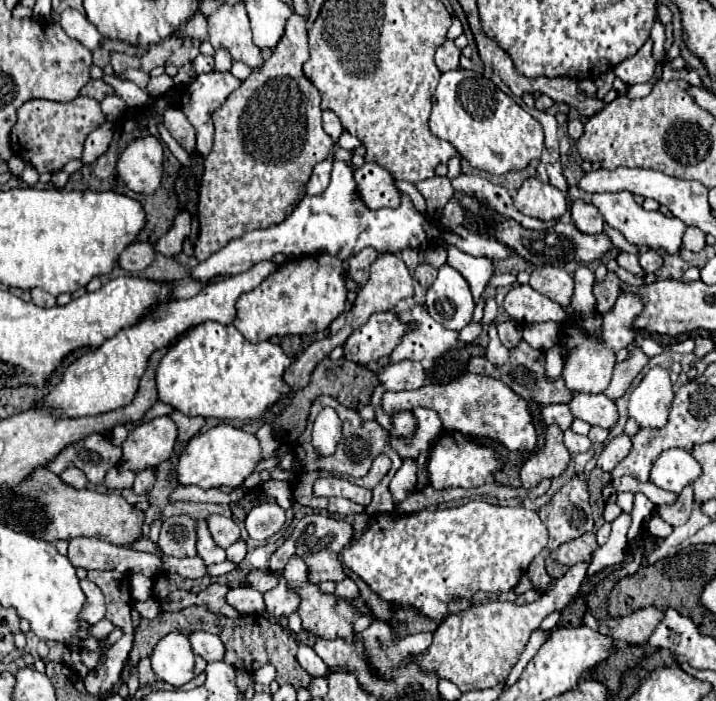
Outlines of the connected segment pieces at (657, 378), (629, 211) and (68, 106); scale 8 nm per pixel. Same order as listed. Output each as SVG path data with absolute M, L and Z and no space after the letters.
M653 367L631 391L629 417L633 417L639 427L665 427L671 401L673 385L669 371L663 367Z
M621 191L621 193L595 193L593 195L593 205L601 211L601 215L605 217L605 223L609 223L611 227L619 229L625 239L633 245L643 245L655 251L663 251L669 255L677 255L681 245L683 245L683 235L687 225L677 219L677 217L667 217L661 211L645 211L641 205L637 205L633 201L633 193L629 191Z
M77 97L69 103L57 103L47 99L31 99L17 111L17 123L11 129L13 155L33 165L39 173L53 173L63 169L71 159L79 159L87 135L105 123L105 115L97 99Z

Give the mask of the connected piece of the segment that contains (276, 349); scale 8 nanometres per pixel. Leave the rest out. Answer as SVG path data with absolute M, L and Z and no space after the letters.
M207 321L193 327L161 359L157 367L159 401L173 405L189 417L257 419L291 393L291 387L283 381L283 373L291 363L293 357L285 355L279 345L271 341L253 345L233 325Z

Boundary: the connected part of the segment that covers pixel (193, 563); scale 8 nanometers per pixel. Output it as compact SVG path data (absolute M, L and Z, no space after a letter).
M163 555L163 571L169 573L179 573L183 577L189 579L199 579L203 575L207 575L207 565L199 559L199 557L191 557L191 559L177 559L177 557L169 557Z

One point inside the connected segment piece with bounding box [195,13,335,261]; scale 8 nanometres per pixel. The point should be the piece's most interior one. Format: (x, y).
(268, 135)

